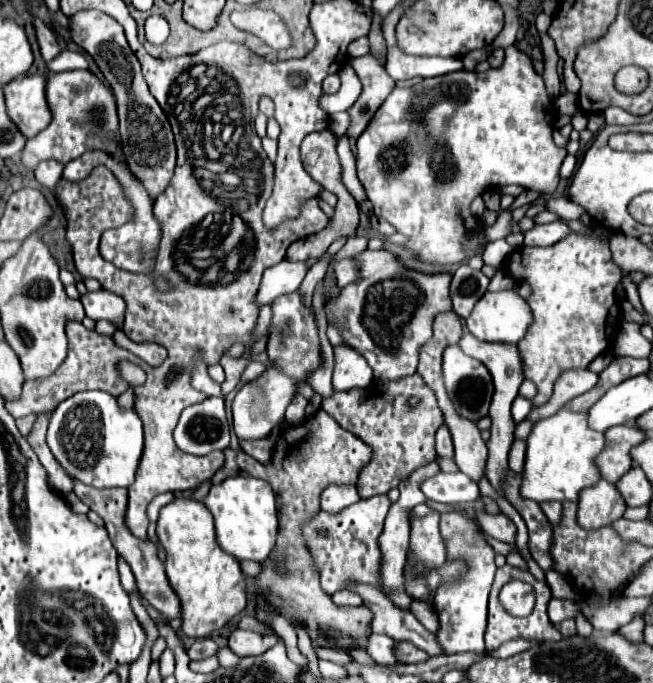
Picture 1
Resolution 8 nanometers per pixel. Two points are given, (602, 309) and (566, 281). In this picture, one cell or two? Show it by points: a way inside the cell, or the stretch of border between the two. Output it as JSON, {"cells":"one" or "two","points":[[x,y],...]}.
{"cells":"one","points":[[582,300]]}

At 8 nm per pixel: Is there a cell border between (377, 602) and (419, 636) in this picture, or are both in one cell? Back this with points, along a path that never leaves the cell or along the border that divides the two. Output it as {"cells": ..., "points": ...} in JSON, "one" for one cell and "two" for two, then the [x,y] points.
{"cells":"one","points":[[405,633]]}

